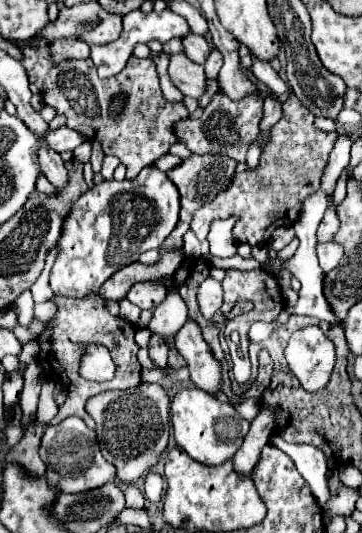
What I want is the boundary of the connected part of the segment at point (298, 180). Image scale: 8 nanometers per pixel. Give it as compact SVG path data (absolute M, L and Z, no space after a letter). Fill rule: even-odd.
M291 94L287 102L282 104L281 120L271 128L259 166L255 170L237 174L227 190L223 190L213 202L205 204L197 216L193 216L191 230L199 240L207 236L213 220L229 218L231 214L239 214L241 218L233 232L237 242L245 242L249 246L267 244L275 228L295 224L303 208L303 198L321 188L325 160L329 158L333 146L333 132L321 132L313 122L315 116L297 100L295 94Z

